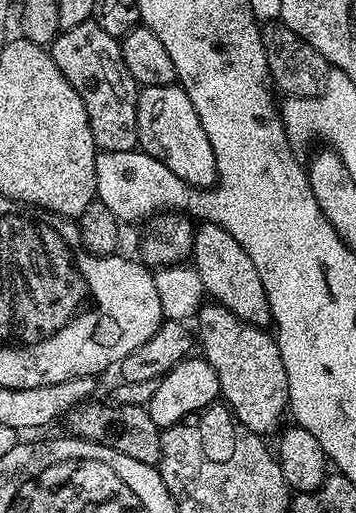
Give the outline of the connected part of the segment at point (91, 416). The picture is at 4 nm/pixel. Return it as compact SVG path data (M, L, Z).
M87 400L73 406L64 422L70 425L69 433L75 438L83 438L89 442L99 442L116 452L124 452L132 456L132 460L140 460L140 464L157 467L162 455L162 430L152 424L149 409L141 406L116 406L102 402Z

